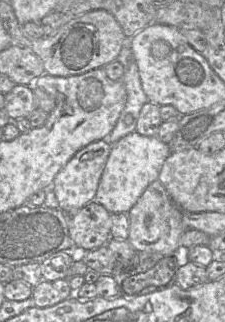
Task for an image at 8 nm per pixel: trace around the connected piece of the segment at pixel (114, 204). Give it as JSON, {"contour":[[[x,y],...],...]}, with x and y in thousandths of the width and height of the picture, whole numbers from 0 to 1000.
{"contour":[[[604,407],[498,447],[453,534],[418,624],[493,665],[569,661],[644,587],[702,556],[724,506],[760,478],[747,447],[693,422],[640,422]]]}

